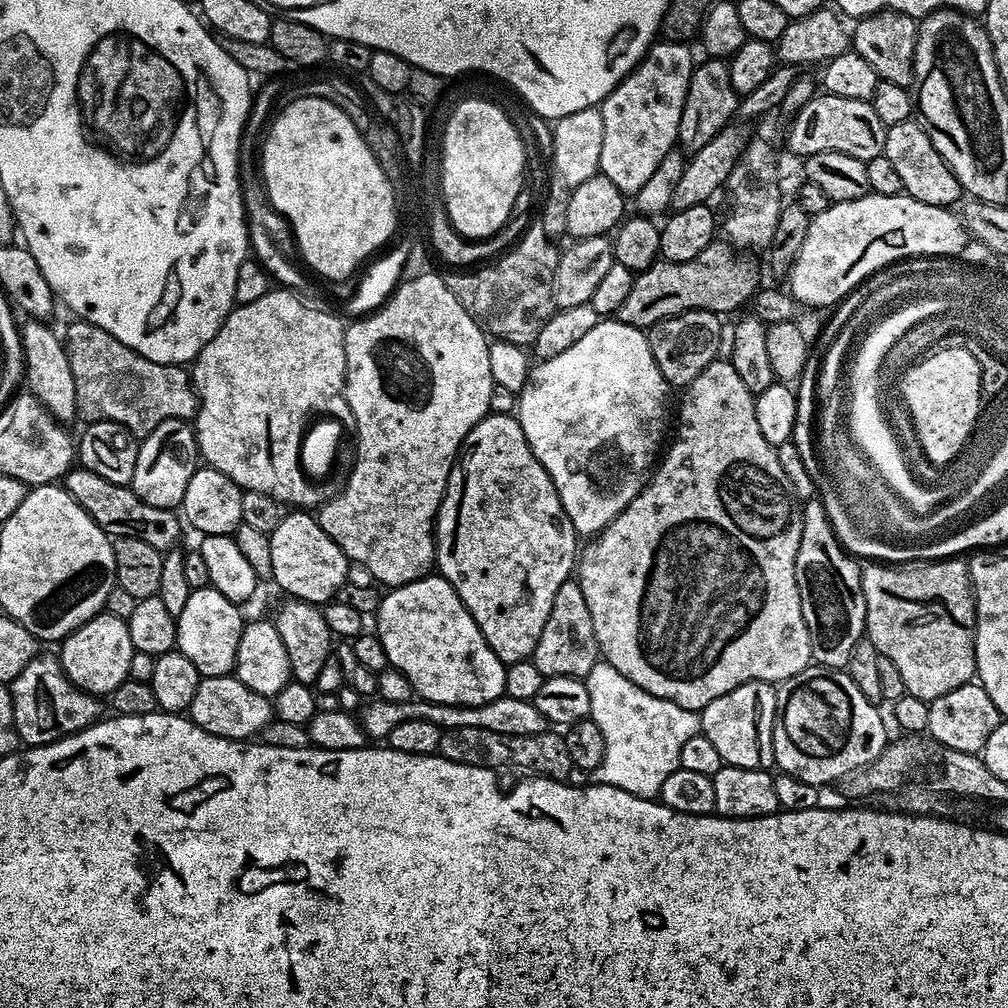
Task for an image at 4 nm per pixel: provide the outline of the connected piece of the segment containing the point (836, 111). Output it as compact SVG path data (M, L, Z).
M818 94L806 106L802 106L791 117L792 125L788 128L788 148L797 158L813 156L819 152L837 152L850 154L862 161L870 161L884 154L884 143L888 129L884 127L882 118L874 114L874 106L867 100L858 98L842 98L831 94Z

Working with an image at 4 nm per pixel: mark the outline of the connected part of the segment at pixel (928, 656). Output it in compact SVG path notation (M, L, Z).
M963 559L916 562L911 566L872 562L861 571L860 577L866 598L864 626L867 639L874 642L880 655L894 662L898 674L902 674L907 695L930 702L934 698L942 698L942 694L950 694L950 690L958 690L958 686L973 683L976 674L976 600L972 596L968 565Z

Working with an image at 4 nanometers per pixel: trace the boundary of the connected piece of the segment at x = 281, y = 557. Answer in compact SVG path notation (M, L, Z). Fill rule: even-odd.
M292 510L282 518L278 530L270 533L270 555L274 574L272 580L282 591L293 600L305 600L317 606L323 606L339 593L345 584L349 583L348 568L350 561L345 552L322 530L319 519L308 510Z

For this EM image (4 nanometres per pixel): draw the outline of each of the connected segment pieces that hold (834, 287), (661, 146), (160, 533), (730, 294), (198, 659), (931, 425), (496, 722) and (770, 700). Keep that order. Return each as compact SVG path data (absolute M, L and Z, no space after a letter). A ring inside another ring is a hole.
M869 194L857 200L838 200L812 216L806 242L802 242L802 250L798 250L798 258L787 273L786 288L802 306L828 310L847 292L855 293L865 281L897 260L941 253L957 256L969 241L955 211L918 202L907 194Z
M667 38L653 43L640 65L598 106L602 114L599 175L610 178L620 192L635 194L642 190L658 170L658 162L677 147L682 106L694 67L688 46Z
M74 466L64 477L62 486L75 498L78 506L82 506L82 510L86 510L86 514L90 514L94 522L98 522L100 529L108 533L109 537L142 538L142 542L147 542L149 546L154 546L165 554L179 545L176 543L180 540L181 517L173 509L150 506L142 502L142 498L138 498L138 494L133 492L129 485L106 482L106 478L94 474L94 470Z
M713 242L698 254L698 258L690 258L690 262L670 262L663 258L652 264L645 272L635 273L636 281L630 286L630 295L626 302L618 306L615 319L623 324L629 324L641 330L647 330L659 320L668 316L677 316L683 312L714 312L725 314L740 308L744 303L751 301L758 291L756 285L756 268L748 260L743 260L741 253L728 242Z
M211 586L193 588L182 614L176 618L176 648L194 662L201 677L227 676L236 667L238 642L242 638L245 617L240 617L241 609L230 602Z
M940 346L935 350L928 353L927 356L924 357L923 360L916 361L915 364L912 364L908 368L904 369L902 375L899 377L900 380L900 392L904 395L904 404L908 407L908 416L910 419L910 427L916 431L918 434L918 442L922 446L922 450L926 454L926 458L932 456L933 460L948 460L950 456L952 456L953 452L956 452L957 448L959 448L961 440L964 440L964 433L968 431L968 425L972 422L972 416L977 415L976 413L976 399L979 392L982 391L982 369L981 369L981 361L978 359L977 353L973 351L971 352L968 348L944 348L948 346Z
M503 695L494 702L486 702L477 708L460 708L456 704L431 704L428 700L417 699L415 702L399 704L398 702L386 702L376 698L363 705L358 719L369 741L387 741L390 730L399 726L401 722L422 718L426 722L434 722L441 730L457 728L458 726L478 726L482 730L490 730L494 734L503 736L533 736L549 731L548 719L532 704L530 700L522 698L510 698Z
M769 681L746 682L722 698L714 698L700 712L700 730L718 750L725 764L743 768L771 769L774 764L774 722L776 721L776 688Z

